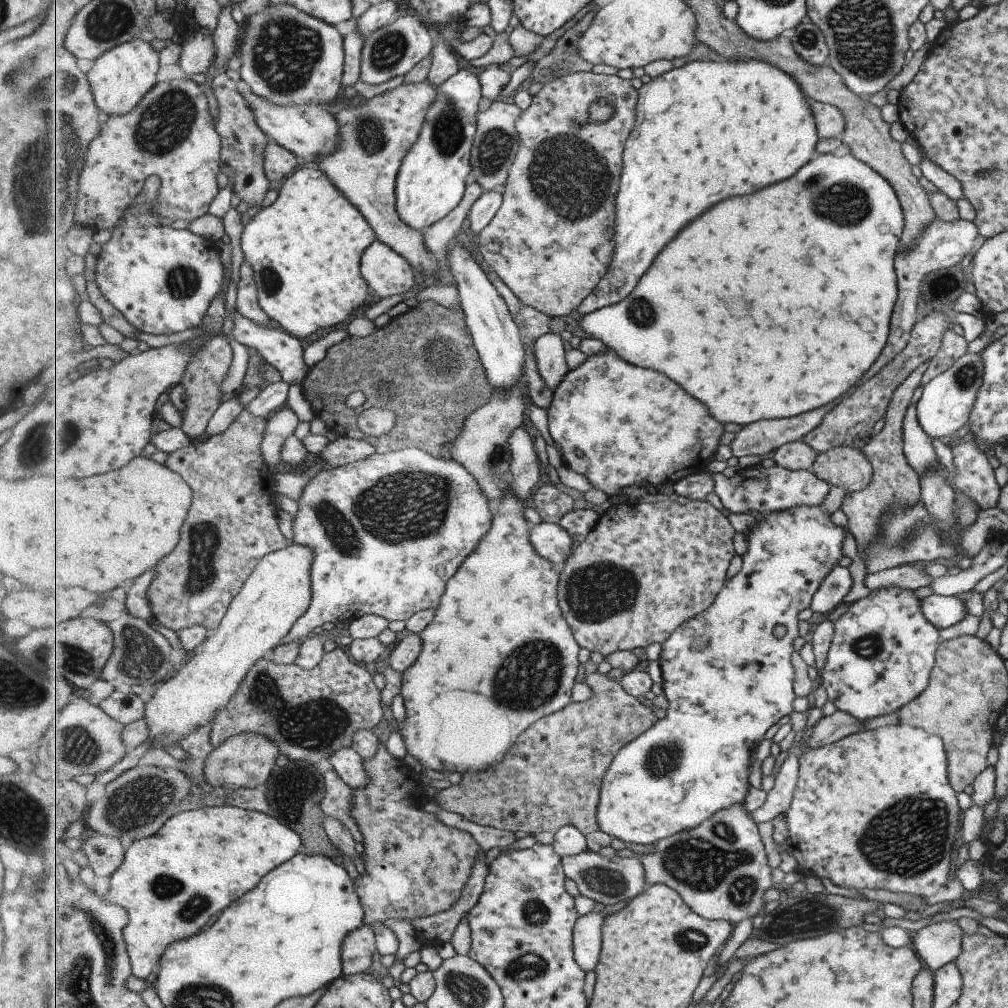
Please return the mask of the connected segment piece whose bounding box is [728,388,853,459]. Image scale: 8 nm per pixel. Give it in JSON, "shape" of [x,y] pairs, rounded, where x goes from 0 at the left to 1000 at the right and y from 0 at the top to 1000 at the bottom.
{"shape":[[[842,385],[841,389],[838,389],[837,393],[831,395],[826,400],[808,406],[795,413],[789,413],[787,415],[771,416],[771,417],[757,417],[755,419],[747,420],[741,424],[737,424],[736,427],[730,431],[728,438],[723,440],[726,453],[737,454],[737,452],[743,451],[756,451],[763,450],[767,446],[772,446],[778,441],[784,440],[788,438],[798,438],[799,433],[807,428],[815,418],[816,415],[829,403],[833,401],[838,393],[842,392],[842,389],[846,388],[846,385]]]}

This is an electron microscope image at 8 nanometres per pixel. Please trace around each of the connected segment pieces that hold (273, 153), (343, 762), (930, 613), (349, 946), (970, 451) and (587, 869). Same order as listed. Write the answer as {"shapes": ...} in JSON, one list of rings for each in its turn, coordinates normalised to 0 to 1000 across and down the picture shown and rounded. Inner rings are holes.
{"shapes":[[[[271,139],[268,140],[266,150],[263,151],[263,169],[269,181],[279,181],[281,177],[294,171],[295,165],[300,165],[300,162],[292,151]]],[[[340,742],[328,753],[330,763],[336,771],[352,785],[365,782],[369,772],[363,762],[363,755],[349,742]]],[[[925,590],[912,596],[914,610],[931,625],[951,617],[958,610],[947,590]]],[[[360,918],[355,923],[349,925],[344,932],[341,933],[340,938],[340,958],[341,967],[354,967],[364,964],[368,960],[370,953],[375,950],[375,939],[373,938],[373,928],[369,921]]],[[[965,436],[951,438],[942,442],[942,445],[949,465],[948,470],[945,470],[949,484],[961,492],[972,505],[986,504],[992,485],[977,448],[971,446]]],[[[626,840],[611,844],[607,851],[582,843],[576,848],[561,849],[558,854],[562,870],[571,876],[577,889],[586,891],[594,900],[622,895],[624,891],[630,892],[643,879],[638,854],[628,846]]]]}

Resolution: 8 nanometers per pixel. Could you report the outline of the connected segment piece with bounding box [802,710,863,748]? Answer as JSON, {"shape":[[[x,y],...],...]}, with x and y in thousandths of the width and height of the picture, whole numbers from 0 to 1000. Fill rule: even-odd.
{"shape":[[[829,704],[824,710],[816,710],[810,716],[806,728],[796,742],[813,742],[829,737],[841,729],[854,725],[855,717],[856,715],[848,714],[841,707]]]}

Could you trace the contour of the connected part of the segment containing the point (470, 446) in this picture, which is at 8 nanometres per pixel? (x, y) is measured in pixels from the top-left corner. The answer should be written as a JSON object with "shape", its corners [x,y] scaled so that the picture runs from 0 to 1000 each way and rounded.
{"shape":[[[522,374],[511,386],[503,390],[489,391],[486,401],[469,409],[465,420],[461,421],[461,428],[449,438],[447,455],[460,461],[464,468],[469,470],[469,473],[475,477],[480,492],[489,502],[495,502],[504,492],[509,459],[506,436],[519,421],[519,409],[521,409],[519,388],[521,387],[523,388]]]}

